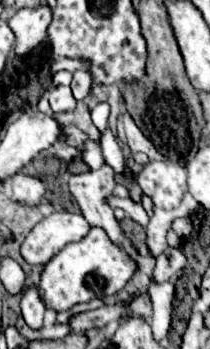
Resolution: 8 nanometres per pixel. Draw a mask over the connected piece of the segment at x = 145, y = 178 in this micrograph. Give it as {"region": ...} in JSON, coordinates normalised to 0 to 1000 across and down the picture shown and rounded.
{"region":[[[714,464],[657,499],[657,527],[705,556],[733,590],[838,596],[886,550],[886,487],[867,470]]]}

